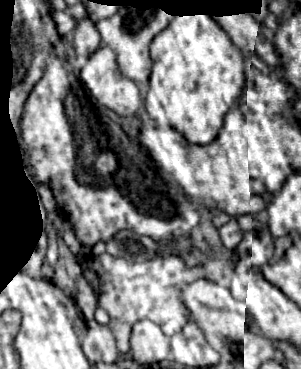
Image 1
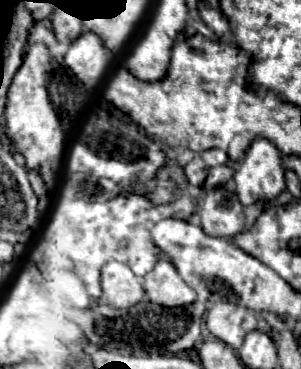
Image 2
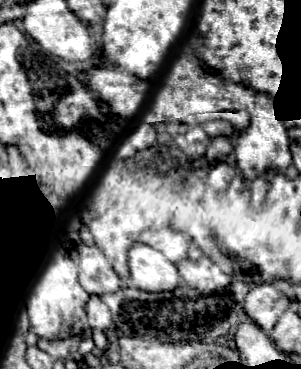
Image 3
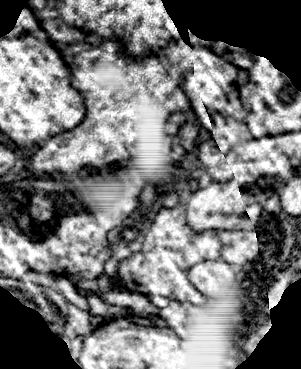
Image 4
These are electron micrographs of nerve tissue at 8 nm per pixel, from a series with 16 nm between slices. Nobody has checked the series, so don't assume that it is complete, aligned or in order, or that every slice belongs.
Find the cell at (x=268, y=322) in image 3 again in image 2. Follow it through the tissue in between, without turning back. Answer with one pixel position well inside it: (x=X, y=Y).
(x=229, y=324)

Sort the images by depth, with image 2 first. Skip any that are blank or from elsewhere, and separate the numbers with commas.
2, 1, 4, 3

